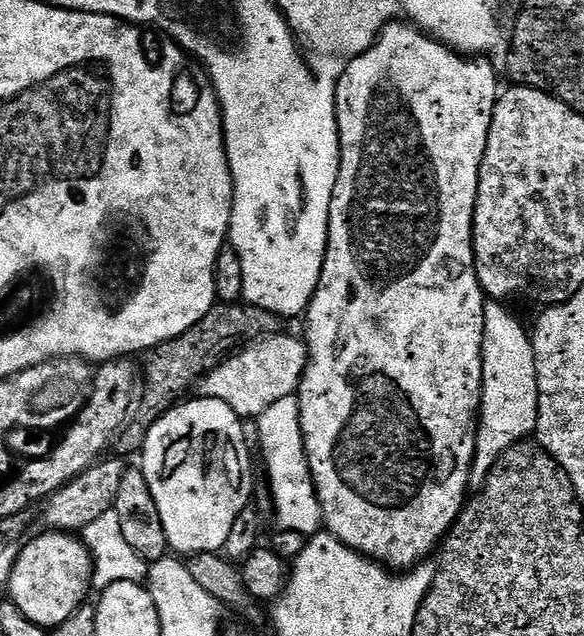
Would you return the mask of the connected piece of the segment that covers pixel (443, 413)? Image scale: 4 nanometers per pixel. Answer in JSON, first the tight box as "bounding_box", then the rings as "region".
{"bounding_box":[296,21,500,569],"region":[[[395,21],[386,24],[369,49],[357,55],[346,66],[346,72],[339,77],[334,94],[340,165],[330,202],[322,276],[310,306],[304,312],[304,342],[308,362],[306,372],[302,374],[302,384],[296,392],[296,406],[302,426],[302,444],[306,446],[306,463],[310,467],[314,492],[318,494],[318,504],[322,507],[325,530],[351,551],[390,569],[410,569],[421,564],[429,556],[426,554],[443,542],[444,536],[458,522],[458,516],[468,499],[466,486],[472,483],[474,445],[482,405],[484,318],[484,292],[474,271],[474,206],[478,196],[478,170],[490,128],[490,114],[494,111],[496,96],[500,91],[500,86],[494,80],[493,69],[486,63],[478,62],[482,61],[463,57],[409,22]]]}

